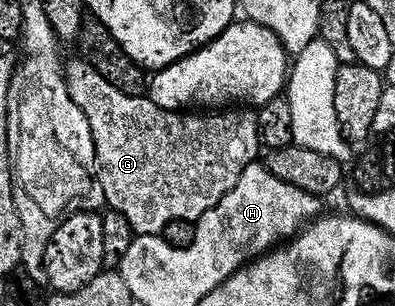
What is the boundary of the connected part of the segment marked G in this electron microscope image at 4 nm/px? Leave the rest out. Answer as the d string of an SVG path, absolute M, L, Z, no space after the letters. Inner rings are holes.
M86 67L84 71L85 73L72 73L71 71L68 73L67 83L69 85L69 93L75 102L75 106L79 106L83 110L83 114L91 126L91 138L95 142L97 180L100 182L100 188L104 190L106 205L112 210L121 212L127 218L132 231L136 235L156 236L161 234L167 222L171 222L172 219L185 219L196 222L204 212L211 210L217 205L219 198L223 198L223 194L227 194L231 190L231 186L235 186L239 174L243 174L243 170L247 165L254 163L258 159L257 148L260 149L262 143L261 136L257 132L256 111L241 110L245 112L225 112L229 110L213 110L210 111L213 112L210 116L192 116L189 113L192 111L189 110L181 111L155 106L155 102L145 94L139 96L123 94L123 90L111 86L111 82L107 82L107 78L103 78L103 74L99 74L91 67Z

